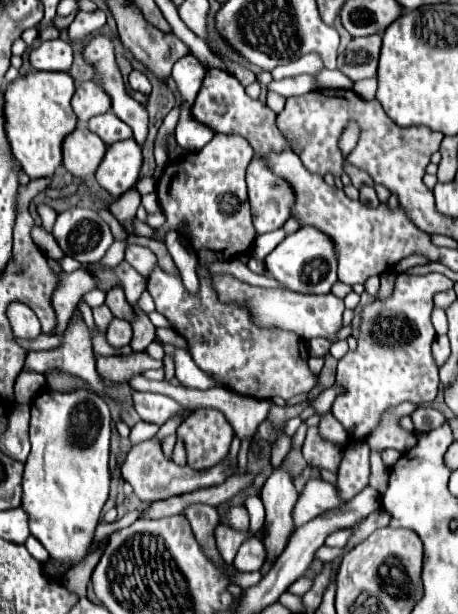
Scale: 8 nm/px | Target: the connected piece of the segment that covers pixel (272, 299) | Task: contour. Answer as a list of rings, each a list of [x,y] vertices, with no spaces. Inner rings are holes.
[[[215,275],[213,285],[219,293],[221,303],[237,301],[237,303],[245,305],[251,311],[251,315],[259,327],[287,329],[287,331],[297,333],[303,339],[313,339],[313,337],[335,339],[335,333],[341,329],[341,315],[345,311],[345,305],[343,305],[343,299],[335,297],[333,293],[303,295],[303,293],[291,293],[291,291],[281,291],[281,289],[253,287],[231,275]]]

